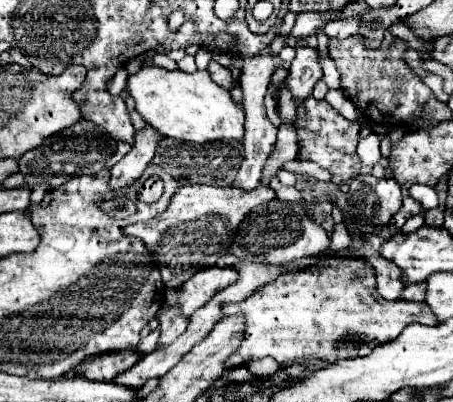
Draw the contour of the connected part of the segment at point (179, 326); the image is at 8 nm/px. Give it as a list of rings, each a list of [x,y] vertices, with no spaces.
[[[171,306],[171,308],[167,310],[167,314],[163,314],[161,320],[159,320],[159,328],[161,328],[159,346],[161,346],[161,348],[163,348],[163,346],[169,346],[175,338],[179,338],[179,336],[185,332],[187,324],[189,324],[189,318],[185,318],[185,316],[177,310],[177,306]]]

